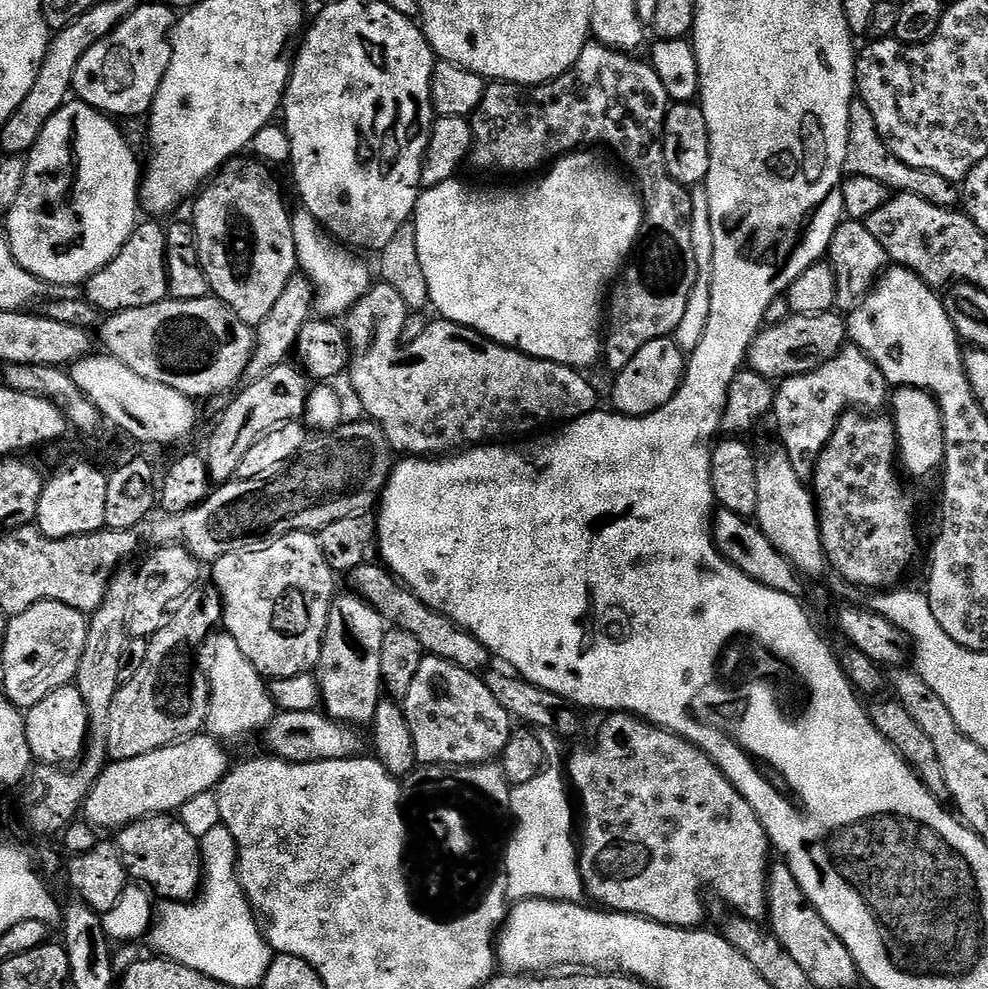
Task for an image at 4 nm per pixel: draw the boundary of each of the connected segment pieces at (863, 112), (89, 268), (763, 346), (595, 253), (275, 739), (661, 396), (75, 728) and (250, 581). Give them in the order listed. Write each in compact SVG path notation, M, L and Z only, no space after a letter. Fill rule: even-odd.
M859 98L853 99L850 106L850 126L848 127L848 149L846 150L845 169L853 176L875 178L896 192L909 192L934 206L956 208L958 204L958 188L955 183L942 174L934 174L930 170L918 170L906 166L894 153L885 146L878 134L878 126L874 126L874 114L866 110Z
M73 99L71 102L63 104L54 114L54 118L50 118L50 122L46 122L38 142L32 147L31 152L27 153L28 165L26 166L26 174L22 182L22 194L18 194L18 202L14 202L12 209L6 213L6 220L8 220L6 231L8 244L12 247L14 258L30 274L34 274L47 285L83 285L84 281L90 279L98 270L102 270L102 266L106 266L116 257L118 250L122 250L122 246L126 246L130 234L136 228L138 223L136 212L138 213L138 193L142 179L142 164L141 161L140 164L136 161L136 156L132 153L132 148L128 145L127 138L120 133L120 128L116 124L119 123L115 119L105 116L97 108L92 108L89 104L82 103L81 100Z
M839 311L798 316L791 314L776 325L761 328L748 351L747 367L767 380L779 382L818 370L845 347L848 340L846 320Z
M596 150L569 152L567 156L561 156L555 161L543 173L545 176L541 180L536 180L525 188L508 188L505 192L499 192L496 188L471 188L470 185L463 184L460 178L423 189L416 197L414 223L418 238L418 259L422 262L422 271L426 273L431 307L436 307L440 311L437 313L443 319L473 328L489 340L504 344L508 348L516 348L528 356L537 356L581 370L588 370L595 360L599 361L602 356L602 321L606 316L606 297L614 281L621 275L626 261L631 257L640 238L640 228L644 224L644 206L637 189L627 179L624 181L599 154L601 155Z
M320 710L311 712L277 711L262 733L264 744L271 755L291 764L330 762L331 760L355 760L365 751L366 740L359 736L355 727L340 720L331 720Z
M665 338L646 342L630 363L621 372L615 373L612 384L612 404L619 415L622 416L648 416L656 412L680 389L686 371L686 356L676 345L675 339Z
M74 686L59 688L46 694L46 698L27 709L24 720L33 761L68 766L83 757L88 742L88 711L86 704L82 702L82 694Z
M310 532L286 534L262 550L234 550L234 554L222 554L222 558L211 561L210 568L211 583L224 604L223 631L238 642L238 650L246 654L250 666L269 681L309 675L320 660L338 580L337 573L326 566L326 558L322 558L322 546L318 546L316 536Z

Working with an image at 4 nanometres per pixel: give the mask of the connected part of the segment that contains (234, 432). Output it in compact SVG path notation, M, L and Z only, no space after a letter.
M285 362L274 366L270 374L262 374L262 378L243 386L245 388L241 387L231 397L233 400L227 401L224 411L219 413L217 420L220 421L213 426L212 433L208 436L208 449L203 449L202 455L208 464L209 481L227 482L233 479L238 470L238 462L242 462L246 450L250 450L250 446L254 446L258 438L278 426L299 421L308 401L310 380L295 363Z

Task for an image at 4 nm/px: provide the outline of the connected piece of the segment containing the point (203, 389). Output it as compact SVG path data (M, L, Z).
M211 294L197 300L169 298L154 306L111 313L99 325L99 332L107 355L130 366L134 374L162 382L162 386L170 386L196 402L224 396L237 387L254 343L253 329Z

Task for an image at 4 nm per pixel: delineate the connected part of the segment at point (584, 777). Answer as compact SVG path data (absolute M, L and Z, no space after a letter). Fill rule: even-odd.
M612 714L600 724L596 732L596 741L580 748L566 760L566 776L573 793L580 795L580 808L584 811L584 840L579 841L580 877L584 883L585 893L597 900L597 905L614 912L629 912L632 916L645 916L648 920L657 920L659 924L668 924L672 928L695 929L704 920L704 896L700 892L713 892L720 900L729 904L735 915L745 920L760 922L768 914L768 869L770 859L770 841L758 814L742 798L740 791L726 778L726 774L704 751L691 744L686 738L676 736L664 728L649 724L646 720L627 714Z

